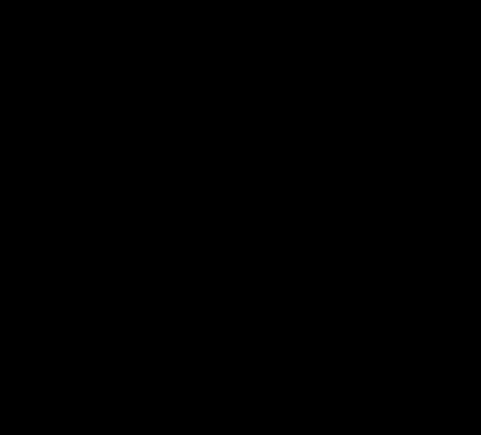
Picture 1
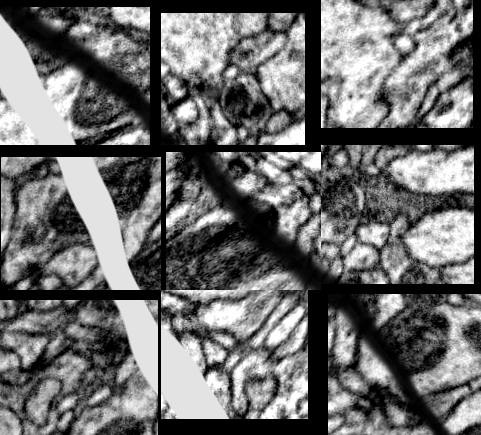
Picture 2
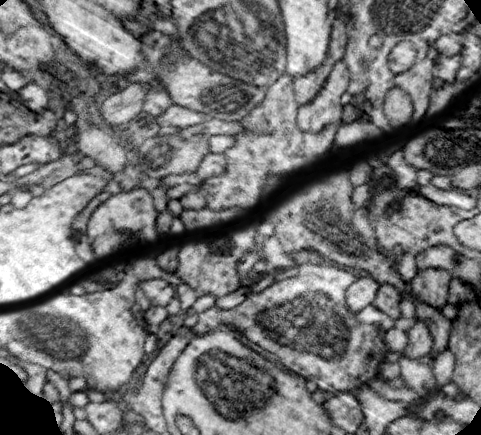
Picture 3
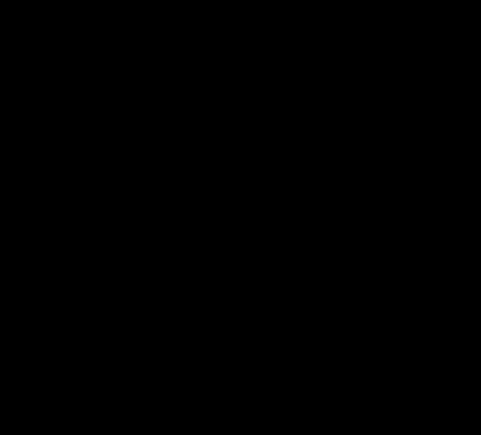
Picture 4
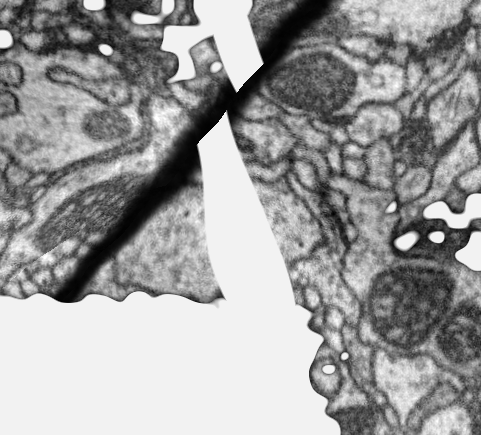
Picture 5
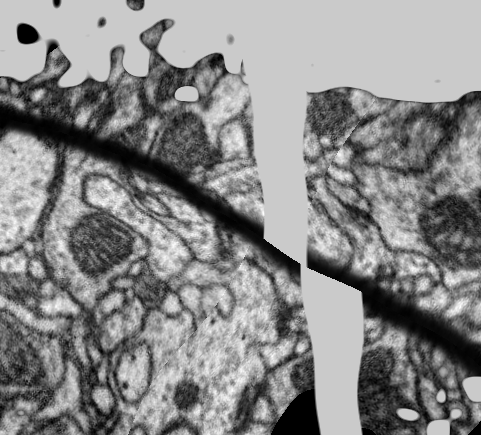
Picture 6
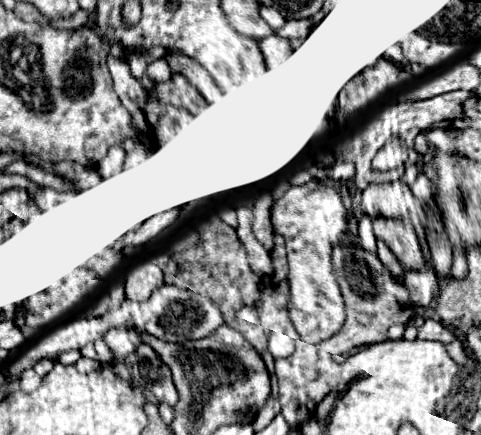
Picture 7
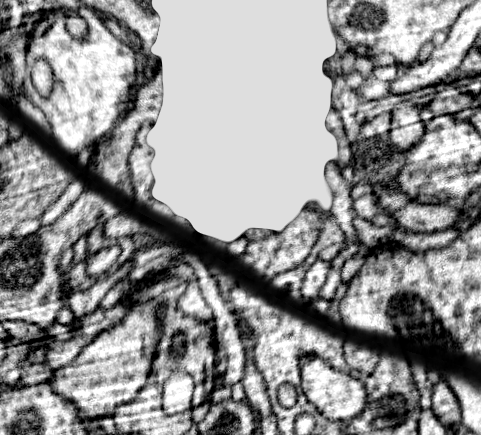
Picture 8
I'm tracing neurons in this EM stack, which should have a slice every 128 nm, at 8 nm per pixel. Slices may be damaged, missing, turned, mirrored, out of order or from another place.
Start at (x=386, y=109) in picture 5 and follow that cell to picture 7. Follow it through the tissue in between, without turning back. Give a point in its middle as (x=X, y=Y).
(x=140, y=277)

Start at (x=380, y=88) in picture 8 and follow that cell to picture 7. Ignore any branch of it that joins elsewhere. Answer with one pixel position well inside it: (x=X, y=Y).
(x=119, y=342)

